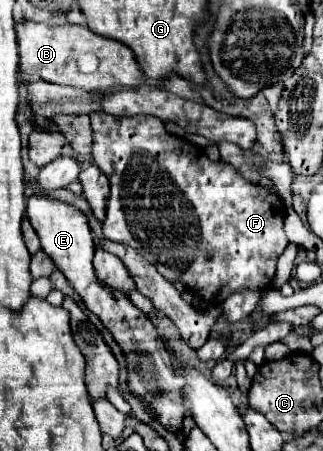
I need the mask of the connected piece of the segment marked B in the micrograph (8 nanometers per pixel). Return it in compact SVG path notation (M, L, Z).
M24 21L16 25L16 41L20 53L20 71L28 75L28 79L44 79L50 83L98 93L104 93L112 85L136 87L144 81L134 53L124 43L94 35L84 25L48 25Z

